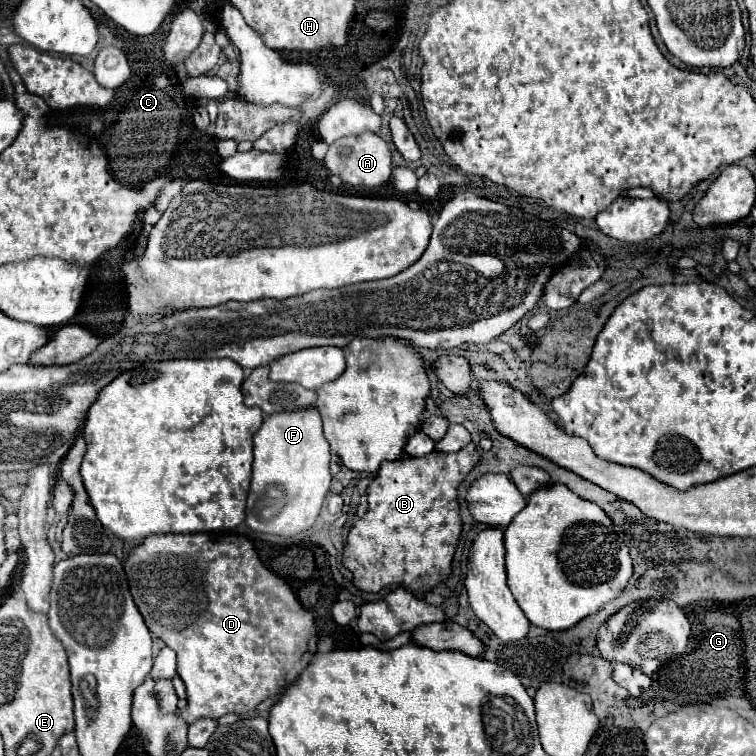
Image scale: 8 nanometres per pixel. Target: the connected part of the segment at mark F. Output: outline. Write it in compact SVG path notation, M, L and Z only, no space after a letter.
M316 409L286 411L264 417L262 427L254 435L254 465L252 465L252 483L246 505L246 525L252 531L272 533L272 535L298 535L308 531L324 505L324 499L330 491L330 447L322 433L322 419Z

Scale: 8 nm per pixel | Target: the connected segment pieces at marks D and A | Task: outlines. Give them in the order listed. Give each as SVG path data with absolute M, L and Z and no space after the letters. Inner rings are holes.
M212 533L150 535L124 557L124 571L126 571L126 577L128 577L130 593L134 597L134 603L138 607L140 615L146 621L146 627L150 629L152 635L156 635L166 645L170 645L178 655L178 675L186 683L186 693L188 693L188 709L178 711L178 715L182 715L188 723L194 723L200 717L218 719L218 717L222 717L226 713L246 715L250 711L254 711L258 703L262 703L264 699L276 695L282 687L294 683L298 679L298 675L306 669L306 665L312 661L312 657L316 655L318 633L316 633L312 613L300 605L300 601L296 599L296 595L292 593L290 585L284 579L280 579L278 575L274 575L270 569L266 569L262 565L262 561L258 559L258 553L254 551L252 543L244 535L212 535Z
M362 133L356 137L342 137L338 143L330 145L324 165L332 175L338 175L344 183L354 187L380 187L392 175L392 153L390 147L378 137L370 133Z

